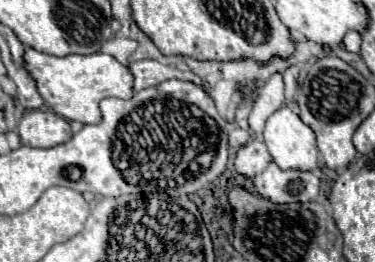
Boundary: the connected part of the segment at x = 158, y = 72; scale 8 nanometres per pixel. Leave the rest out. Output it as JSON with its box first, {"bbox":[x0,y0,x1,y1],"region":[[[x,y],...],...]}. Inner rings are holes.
{"bbox":[128,60,206,92],"region":[[[156,60],[132,62],[132,64],[128,64],[128,68],[134,74],[134,90],[136,92],[140,92],[144,88],[150,88],[150,86],[158,86],[160,82],[172,80],[172,78],[176,78],[176,80],[188,80],[188,82],[194,82],[194,84],[206,88],[204,80],[198,78],[196,74],[186,72],[186,70],[178,70],[174,66],[164,66],[164,64],[156,62]]]}

